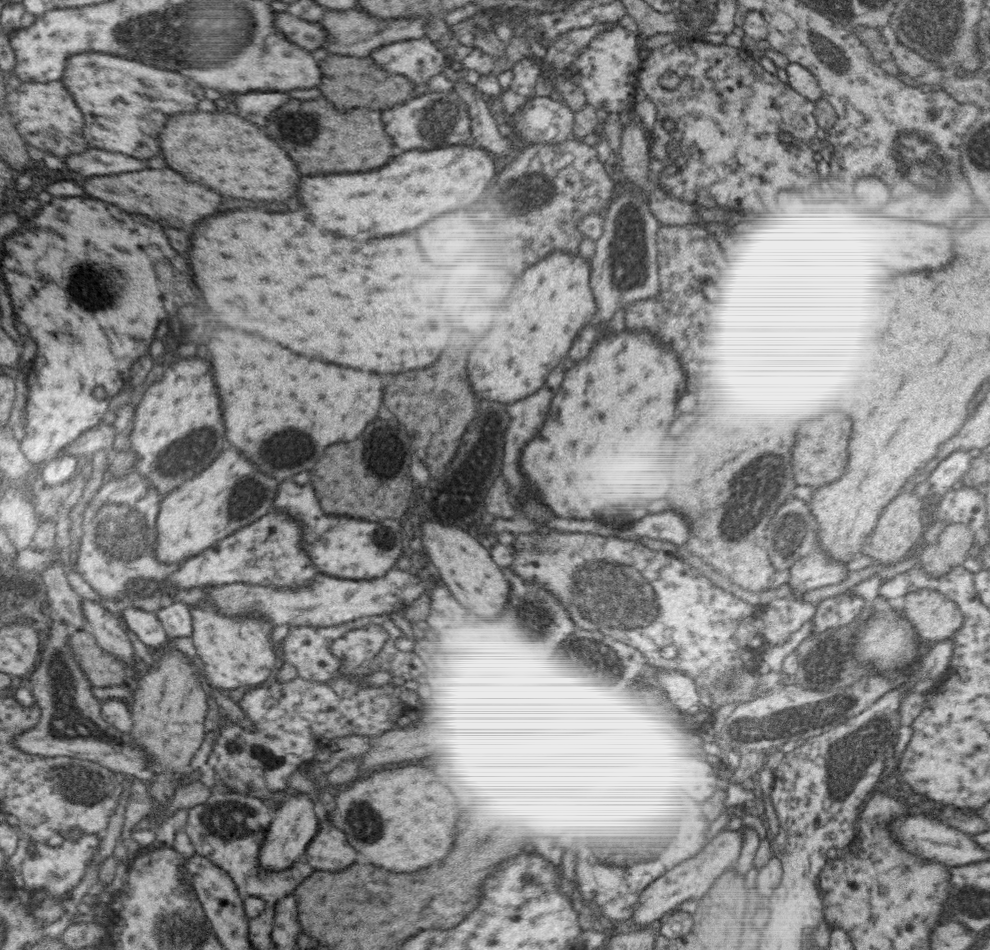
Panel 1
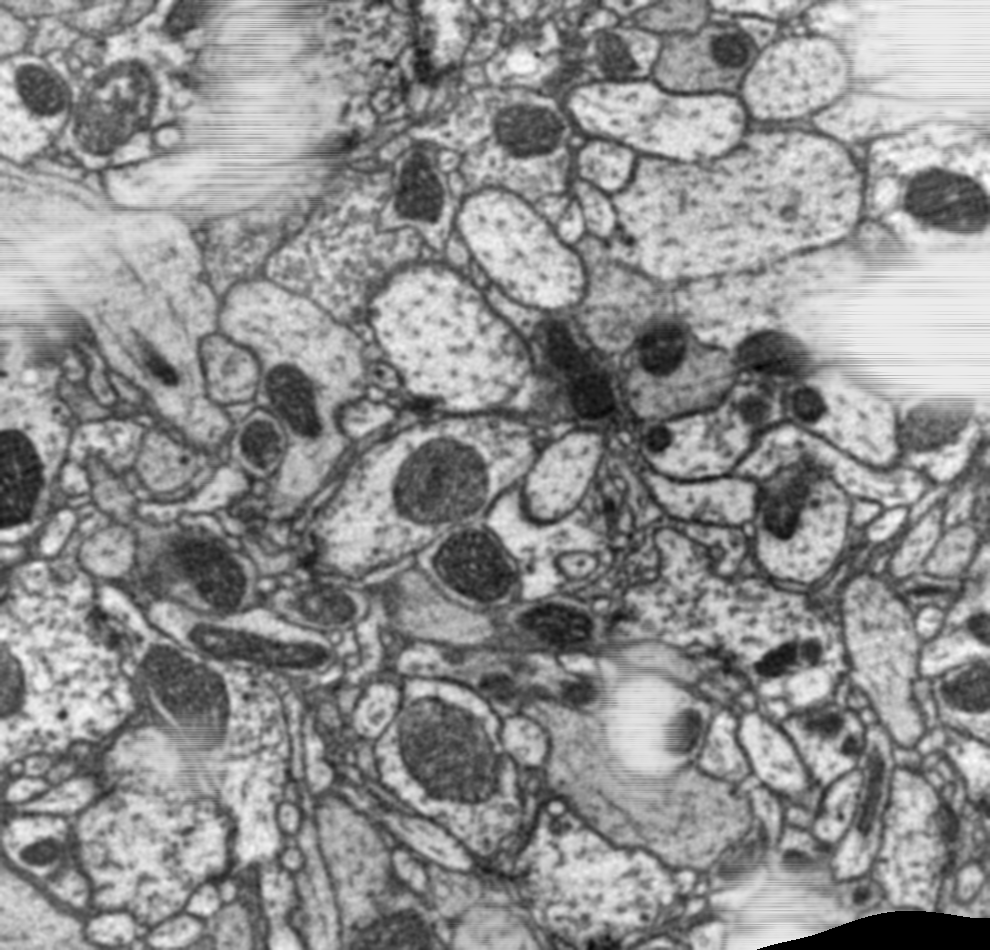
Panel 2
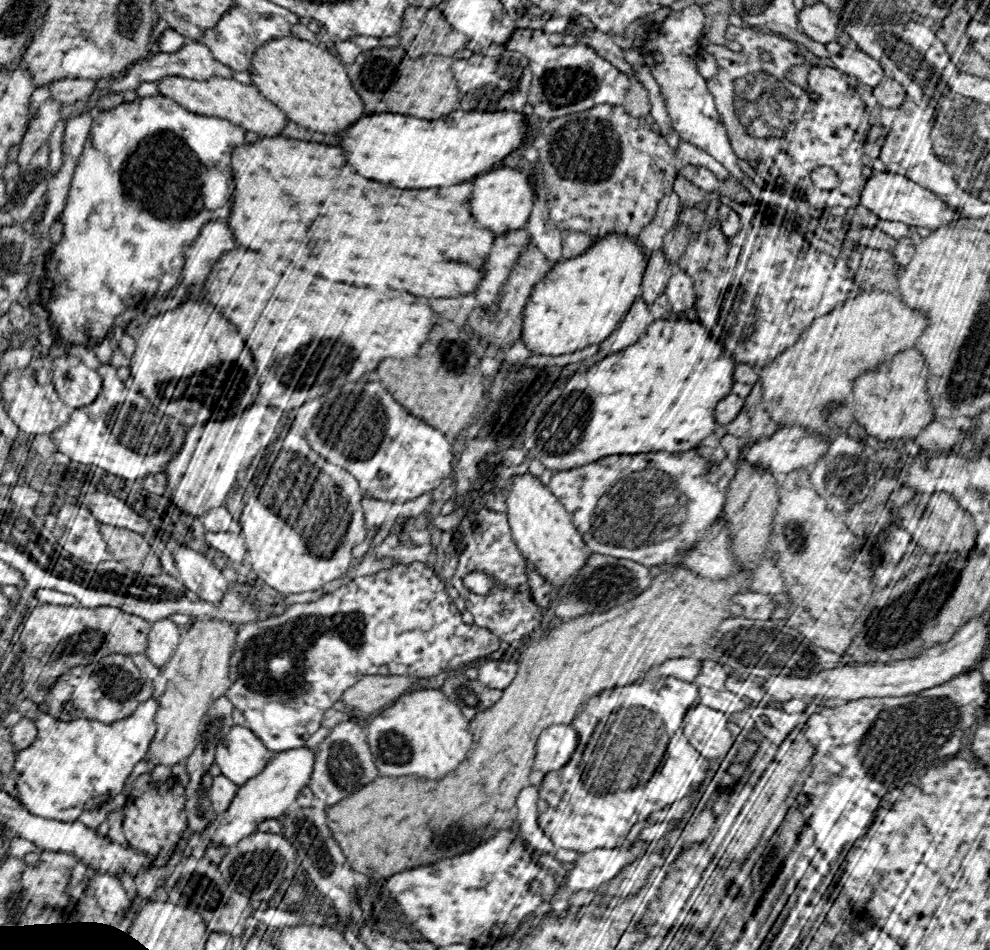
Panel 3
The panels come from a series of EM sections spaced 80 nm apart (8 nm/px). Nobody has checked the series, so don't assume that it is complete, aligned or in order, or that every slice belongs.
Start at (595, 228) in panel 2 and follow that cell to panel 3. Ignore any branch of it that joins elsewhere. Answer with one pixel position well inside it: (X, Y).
(507, 251)

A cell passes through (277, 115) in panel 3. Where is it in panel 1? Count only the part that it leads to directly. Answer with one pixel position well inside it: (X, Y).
(167, 198)

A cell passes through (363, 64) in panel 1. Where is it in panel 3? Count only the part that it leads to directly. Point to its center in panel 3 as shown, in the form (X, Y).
(425, 33)

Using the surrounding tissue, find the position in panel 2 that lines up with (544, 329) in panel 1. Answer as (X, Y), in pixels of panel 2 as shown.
(497, 245)

